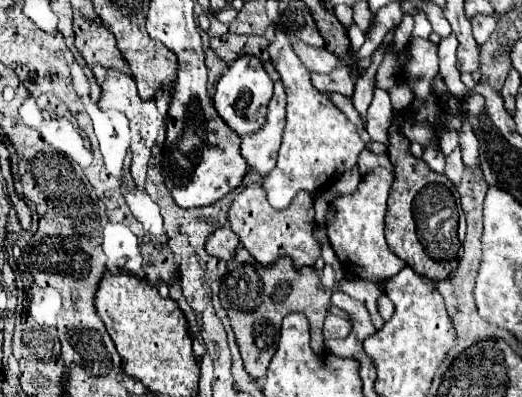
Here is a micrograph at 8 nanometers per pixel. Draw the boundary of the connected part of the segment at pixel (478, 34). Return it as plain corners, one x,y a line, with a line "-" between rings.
475,16
471,18
471,24
473,24
473,38
479,46
485,44
485,40
491,36
491,32
495,30
495,24
497,24
497,16

